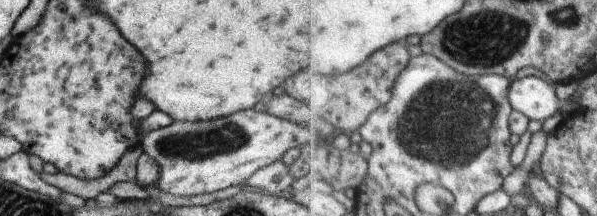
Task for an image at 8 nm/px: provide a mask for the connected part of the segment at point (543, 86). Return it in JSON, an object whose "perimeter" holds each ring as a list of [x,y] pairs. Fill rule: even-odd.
{"perimeter":[[[533,75],[516,80],[509,99],[514,109],[523,112],[530,120],[540,121],[554,116],[560,104],[554,85]]]}

